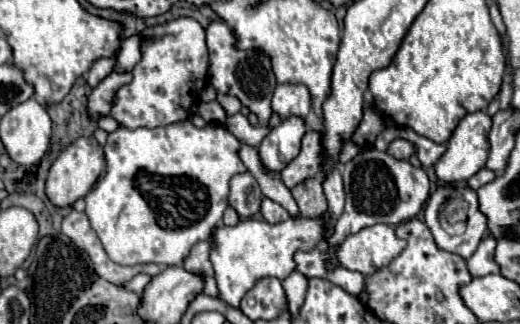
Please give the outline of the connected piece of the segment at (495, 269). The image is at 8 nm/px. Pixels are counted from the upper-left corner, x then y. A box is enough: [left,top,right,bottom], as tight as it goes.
[466,238,500,278]

